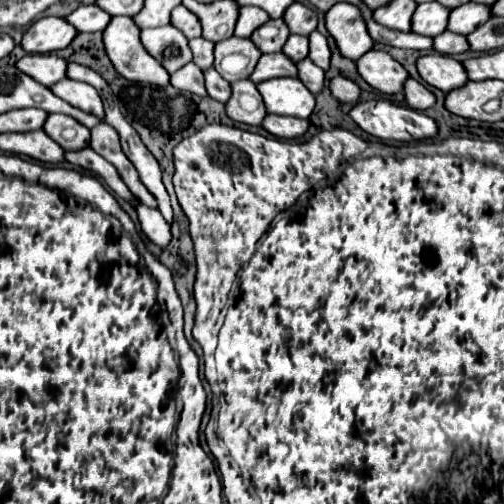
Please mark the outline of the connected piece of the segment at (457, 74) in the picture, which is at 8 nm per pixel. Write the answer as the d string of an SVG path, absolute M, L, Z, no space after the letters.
M439 52L421 56L417 60L417 70L427 84L431 84L443 92L451 92L451 90L459 88L461 84L467 84L467 80L469 80L467 70L463 68L461 62L457 62L451 56L439 54Z

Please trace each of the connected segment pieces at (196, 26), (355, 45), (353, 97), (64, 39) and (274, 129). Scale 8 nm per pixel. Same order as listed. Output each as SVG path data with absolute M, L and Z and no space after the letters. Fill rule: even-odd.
M179 4L177 8L173 8L171 12L171 24L181 28L181 32L191 40L191 38L199 38L201 36L201 22L199 18L189 12L183 4Z
M339 2L325 14L325 26L329 34L335 38L337 48L349 60L359 60L373 48L373 40L367 32L367 24L355 8L355 4Z
M337 76L331 80L331 94L339 100L339 102L349 102L349 104L355 104L359 102L361 98L361 88L349 80L349 78L343 78L343 76Z
M47 16L29 26L29 30L23 34L21 46L33 54L47 54L49 50L55 52L67 48L75 36L77 30L65 18Z
M267 114L263 120L263 128L277 138L299 138L307 132L309 120L301 120L301 118L293 118L293 116Z

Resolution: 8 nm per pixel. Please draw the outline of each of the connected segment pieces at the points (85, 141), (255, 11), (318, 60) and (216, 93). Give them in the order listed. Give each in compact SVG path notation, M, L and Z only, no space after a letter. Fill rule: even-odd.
M49 114L43 130L65 150L83 150L91 142L91 130L65 114Z
M247 6L239 10L239 20L237 20L237 28L235 28L235 36L239 38L249 38L259 26L263 26L269 20L269 14L263 12L261 8L255 6Z
M317 30L309 36L309 58L323 70L329 70L331 66L331 50L327 46L327 38Z
M209 68L203 74L205 74L205 88L209 96L225 104L231 98L231 84L225 78L221 78L221 74L215 68Z

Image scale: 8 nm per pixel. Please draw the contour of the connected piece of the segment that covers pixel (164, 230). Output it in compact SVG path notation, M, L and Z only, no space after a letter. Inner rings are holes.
M137 204L137 214L139 214L139 222L141 222L141 230L145 232L145 236L155 242L161 248L167 248L167 244L171 242L171 226L163 220L159 210L147 208L143 204Z

